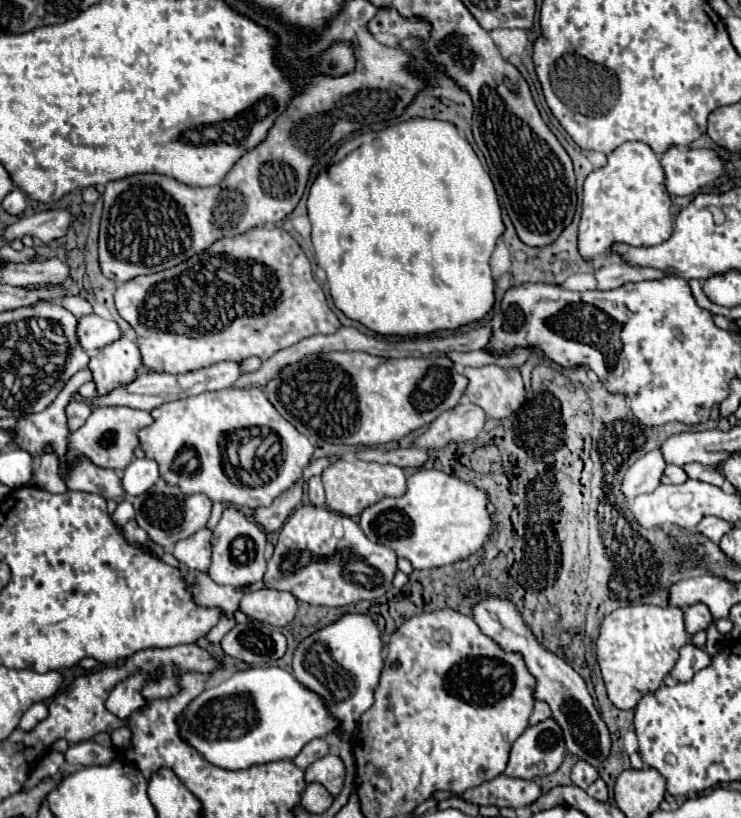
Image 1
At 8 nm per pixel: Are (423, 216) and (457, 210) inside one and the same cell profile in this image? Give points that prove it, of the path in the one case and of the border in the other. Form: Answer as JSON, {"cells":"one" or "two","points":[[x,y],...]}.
{"cells":"one","points":[[439,212]]}

